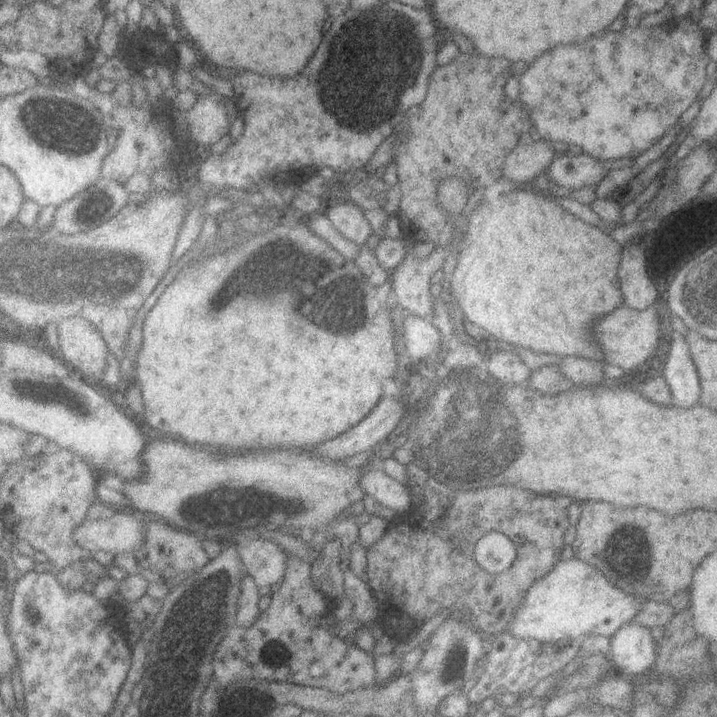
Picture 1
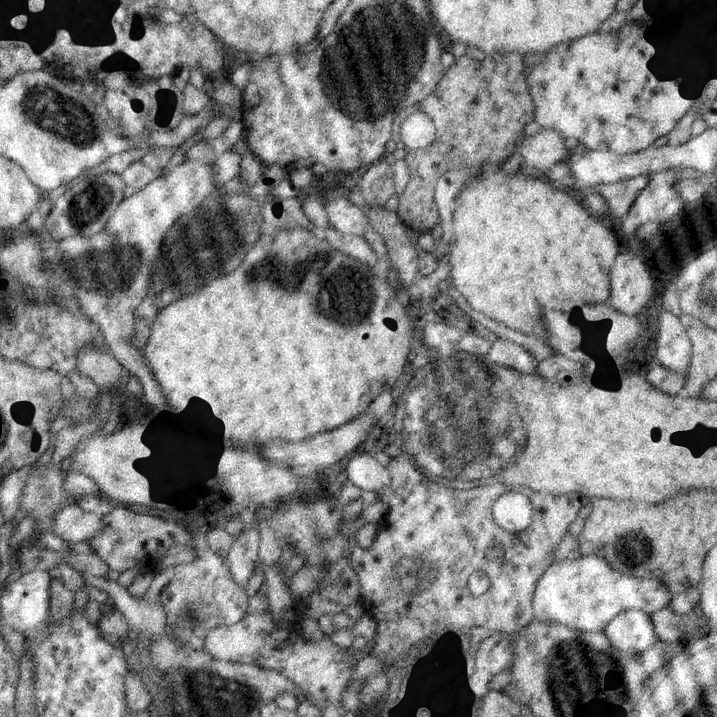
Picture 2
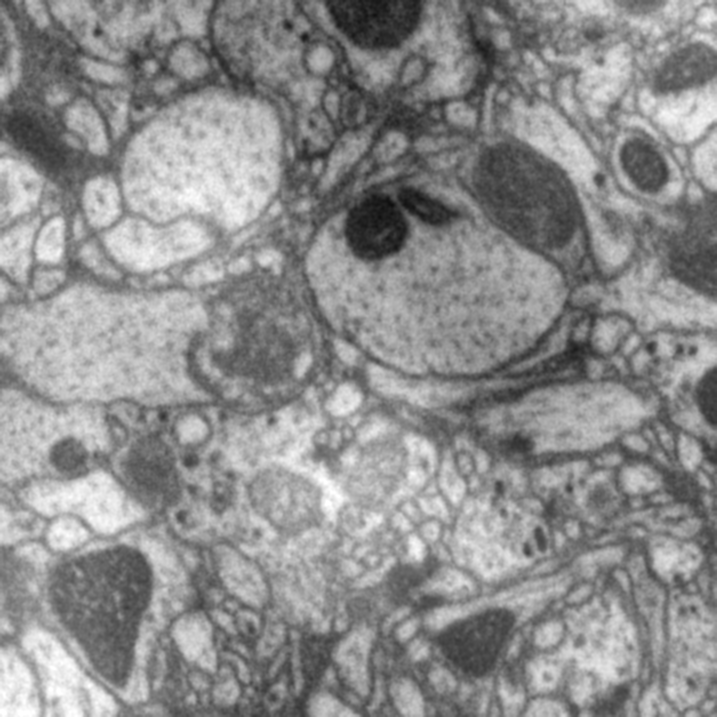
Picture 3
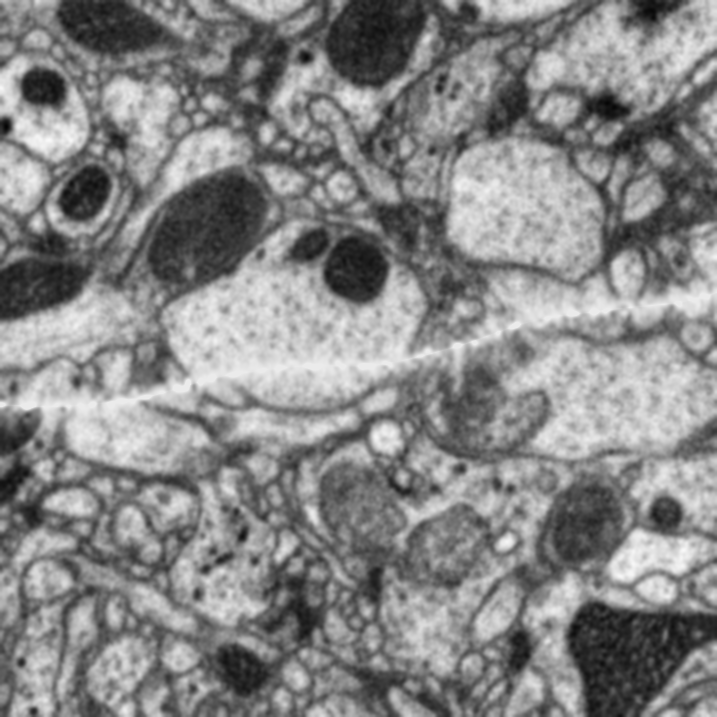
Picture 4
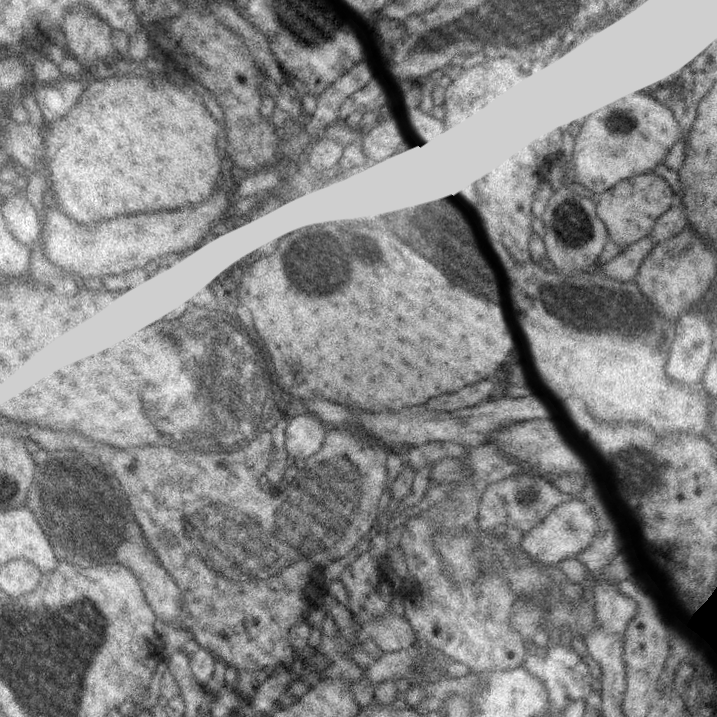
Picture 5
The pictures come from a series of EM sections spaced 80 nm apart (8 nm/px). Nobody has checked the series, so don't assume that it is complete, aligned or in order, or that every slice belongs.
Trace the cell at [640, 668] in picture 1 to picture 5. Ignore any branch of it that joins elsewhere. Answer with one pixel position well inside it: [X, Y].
[20, 577]

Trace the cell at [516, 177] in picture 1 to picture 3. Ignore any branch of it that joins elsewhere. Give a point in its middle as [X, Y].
[187, 60]

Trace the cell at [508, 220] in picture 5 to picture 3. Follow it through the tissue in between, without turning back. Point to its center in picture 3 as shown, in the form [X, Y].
[602, 75]

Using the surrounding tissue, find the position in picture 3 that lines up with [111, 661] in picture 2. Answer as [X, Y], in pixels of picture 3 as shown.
[577, 614]

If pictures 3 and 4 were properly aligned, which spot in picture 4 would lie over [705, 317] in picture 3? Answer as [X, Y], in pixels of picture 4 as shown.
[21, 340]

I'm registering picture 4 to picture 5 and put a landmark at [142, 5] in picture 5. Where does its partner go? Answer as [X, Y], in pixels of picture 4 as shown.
[521, 60]

